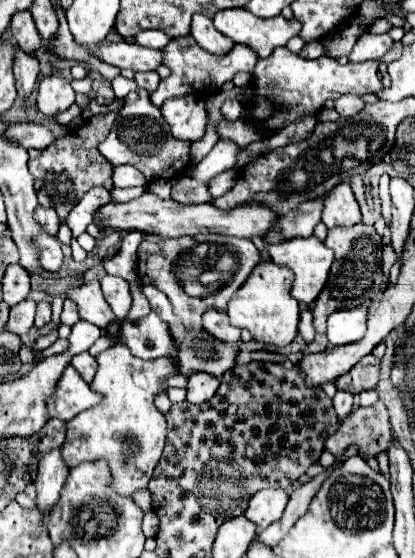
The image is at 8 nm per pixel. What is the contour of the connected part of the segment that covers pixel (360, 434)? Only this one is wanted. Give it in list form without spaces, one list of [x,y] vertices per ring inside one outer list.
[[[376,401],[370,407],[354,409],[340,425],[340,429],[328,437],[326,449],[340,459],[342,453],[350,447],[358,447],[358,455],[368,459],[384,453],[392,441],[392,429],[388,421],[388,411],[382,401]]]

